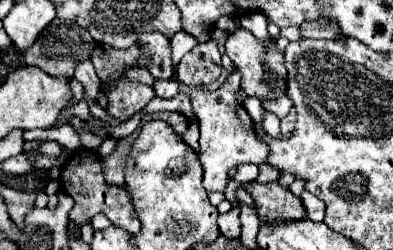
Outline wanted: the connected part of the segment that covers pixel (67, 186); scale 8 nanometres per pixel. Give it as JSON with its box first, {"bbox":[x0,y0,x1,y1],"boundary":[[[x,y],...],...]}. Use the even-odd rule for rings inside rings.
{"bbox":[58,150,140,234],"boundary":[[[92,150],[74,152],[68,158],[68,162],[64,164],[64,168],[60,170],[60,178],[58,180],[62,184],[62,190],[74,198],[74,208],[70,210],[70,220],[72,222],[82,226],[82,224],[90,222],[92,216],[102,212],[102,214],[106,214],[112,220],[114,226],[124,228],[130,234],[138,234],[140,222],[138,222],[138,216],[136,216],[136,210],[134,210],[134,204],[130,202],[130,194],[124,188],[108,186],[104,182],[102,164],[100,164],[100,158],[96,156],[96,152],[92,152]]]}

